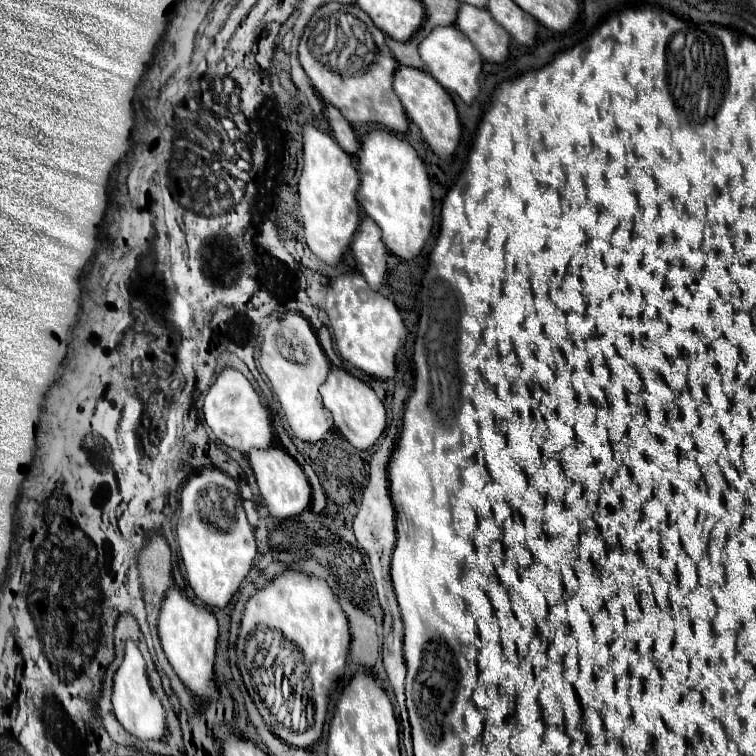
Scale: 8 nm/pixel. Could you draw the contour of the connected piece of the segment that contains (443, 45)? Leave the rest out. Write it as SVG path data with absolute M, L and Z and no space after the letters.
M453 26L435 28L419 46L419 56L425 62L425 70L447 90L457 94L465 104L471 104L479 94L479 76L483 72L483 58L473 48L471 40Z

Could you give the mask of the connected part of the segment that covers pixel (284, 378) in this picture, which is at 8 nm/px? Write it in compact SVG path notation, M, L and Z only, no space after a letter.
M279 314L279 322L271 324L271 330L263 336L259 364L285 412L287 424L293 434L305 442L321 440L325 430L333 428L333 418L325 410L319 394L319 386L327 380L331 362L327 360L307 320L303 320L299 314Z

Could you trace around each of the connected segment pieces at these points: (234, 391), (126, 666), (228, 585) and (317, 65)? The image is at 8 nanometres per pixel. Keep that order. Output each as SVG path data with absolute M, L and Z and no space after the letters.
M225 368L217 376L217 382L205 396L203 414L207 426L213 430L217 440L241 454L247 454L253 448L269 448L273 444L273 426L269 410L261 404L261 398L253 390L249 380L233 368Z
M131 640L125 644L125 658L115 674L113 684L113 712L119 720L119 724L133 734L139 740L163 740L167 736L167 716L161 706L161 700L157 698L155 690L151 688L151 682L147 678L147 666L145 660Z
M205 468L201 474L191 476L181 490L175 532L185 578L195 596L211 608L225 608L249 574L257 554L255 534L247 522L237 482L217 468Z
M357 4L321 6L301 36L299 60L321 100L337 106L351 124L379 124L395 134L409 130L407 112L391 88L397 62L387 48L385 34Z

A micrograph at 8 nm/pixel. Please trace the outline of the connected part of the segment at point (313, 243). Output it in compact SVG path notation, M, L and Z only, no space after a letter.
M311 124L303 126L303 174L299 178L299 206L303 214L305 242L313 254L325 264L339 264L345 250L351 246L353 234L361 220L361 208L357 204L359 172L353 160L331 134L317 130Z

